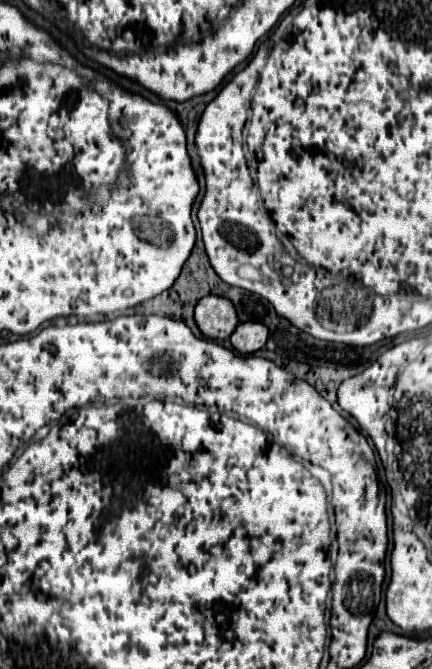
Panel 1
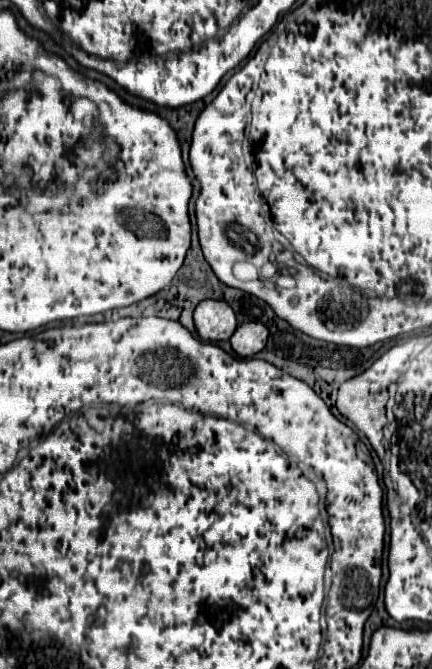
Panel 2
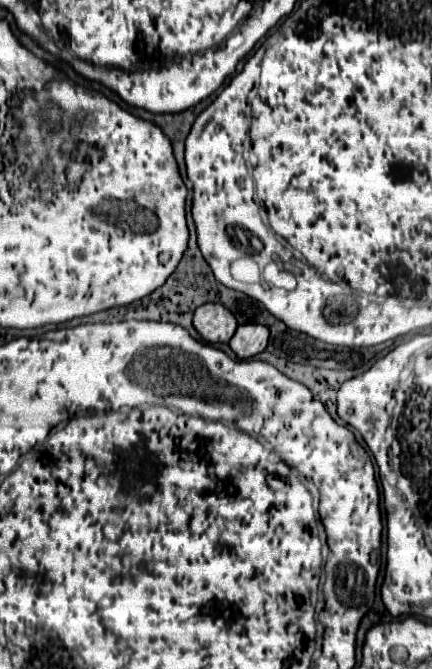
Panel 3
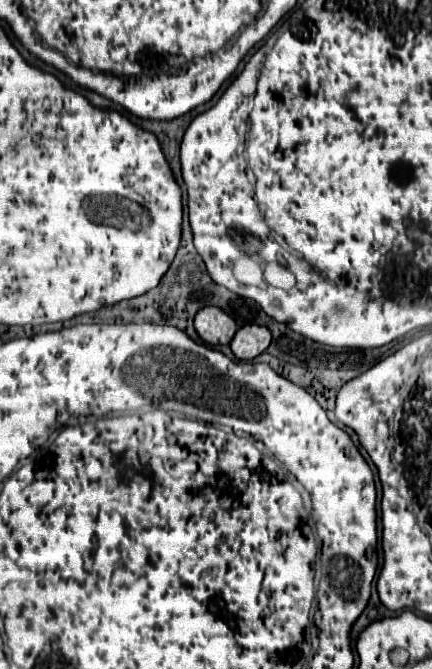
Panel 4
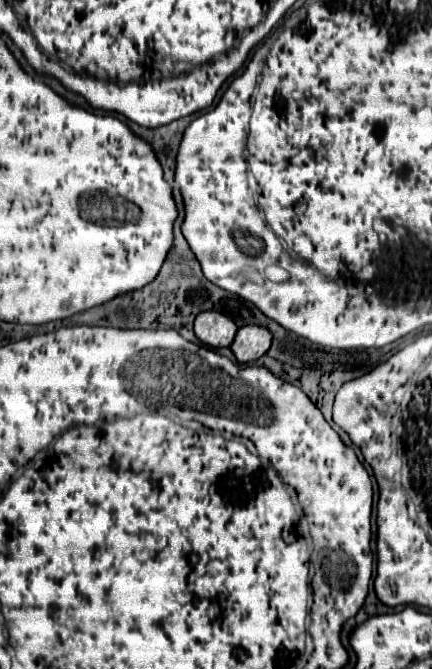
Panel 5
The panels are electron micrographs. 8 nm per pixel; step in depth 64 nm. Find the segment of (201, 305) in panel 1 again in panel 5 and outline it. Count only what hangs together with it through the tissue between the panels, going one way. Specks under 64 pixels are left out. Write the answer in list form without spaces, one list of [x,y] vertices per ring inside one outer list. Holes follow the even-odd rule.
[[[200,312],[200,316],[196,316],[194,320],[194,334],[198,336],[198,340],[206,346],[212,348],[222,348],[222,346],[230,346],[234,336],[236,336],[238,326],[224,314],[220,312]]]

